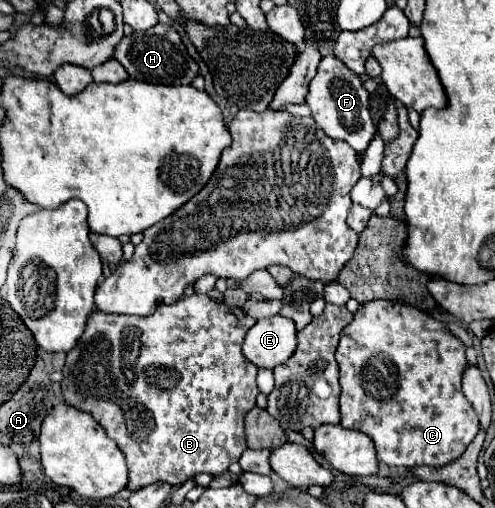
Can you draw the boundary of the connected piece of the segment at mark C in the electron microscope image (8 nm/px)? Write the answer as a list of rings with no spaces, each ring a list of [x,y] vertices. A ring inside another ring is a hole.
[[[394,300],[366,302],[354,314],[354,320],[342,330],[336,348],[340,366],[340,414],[342,428],[354,428],[368,434],[376,444],[380,462],[388,466],[444,466],[466,450],[478,432],[478,414],[460,388],[466,366],[464,344],[454,338],[446,324],[430,318],[426,312]]]

